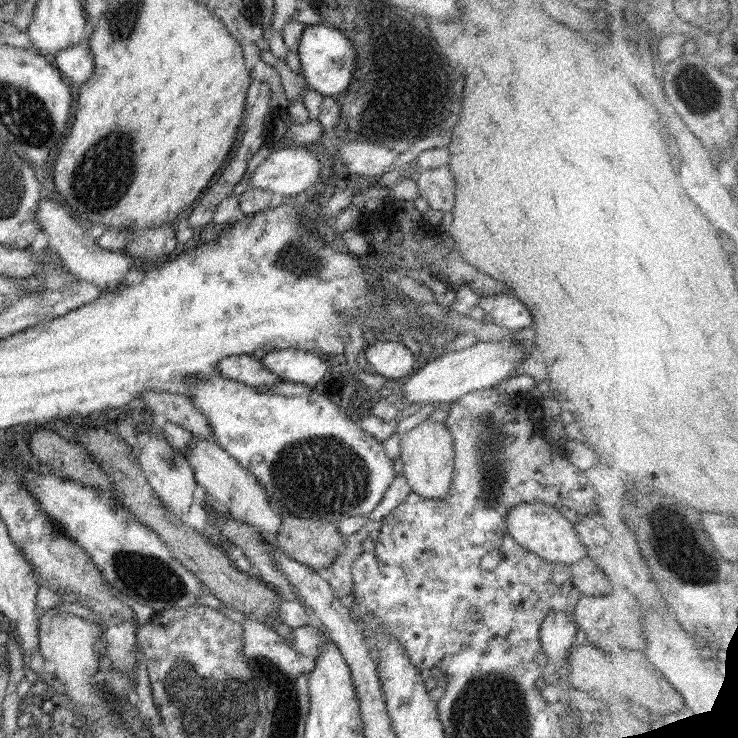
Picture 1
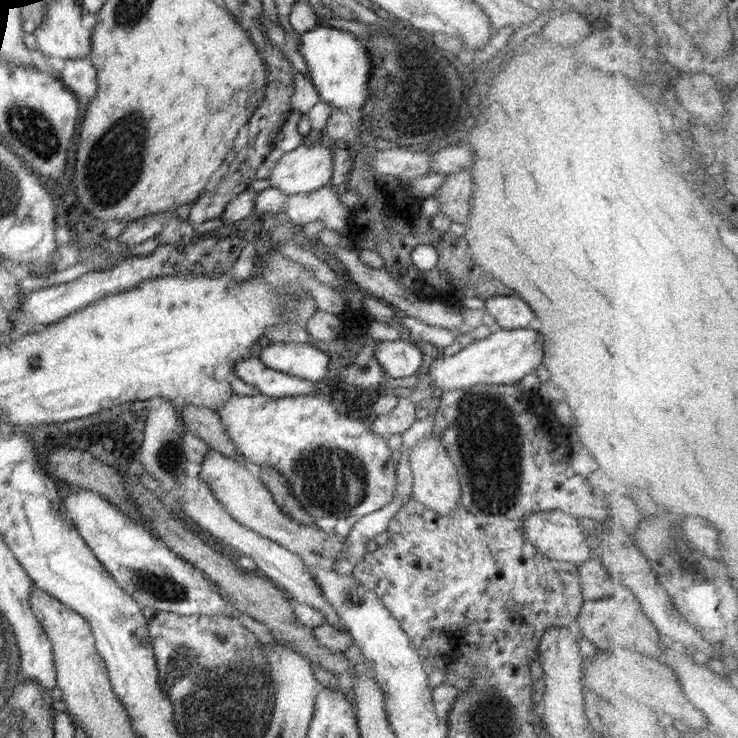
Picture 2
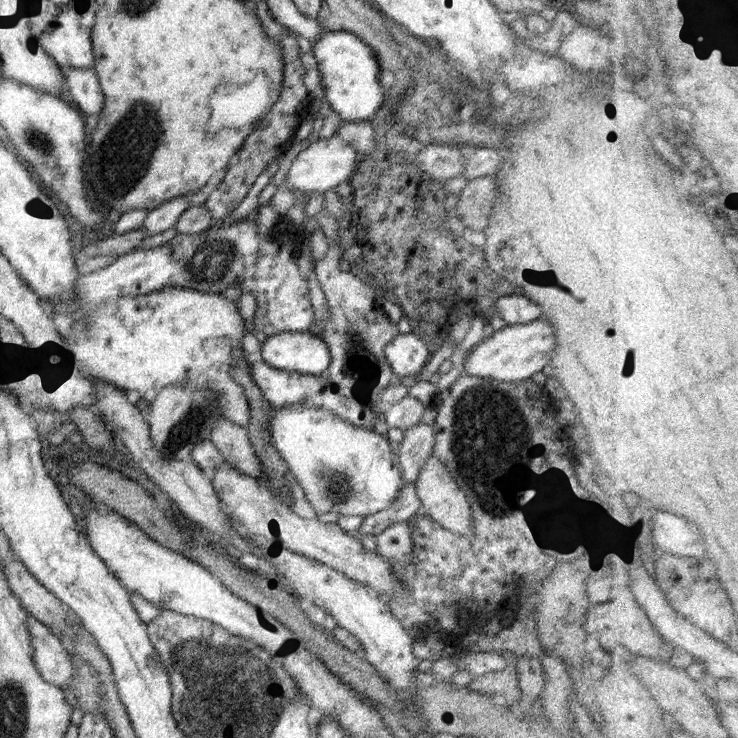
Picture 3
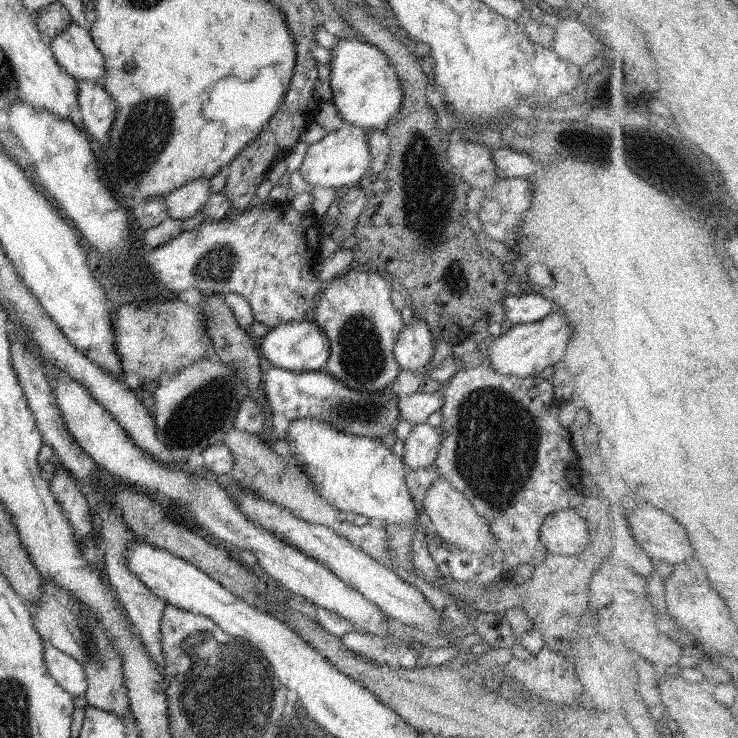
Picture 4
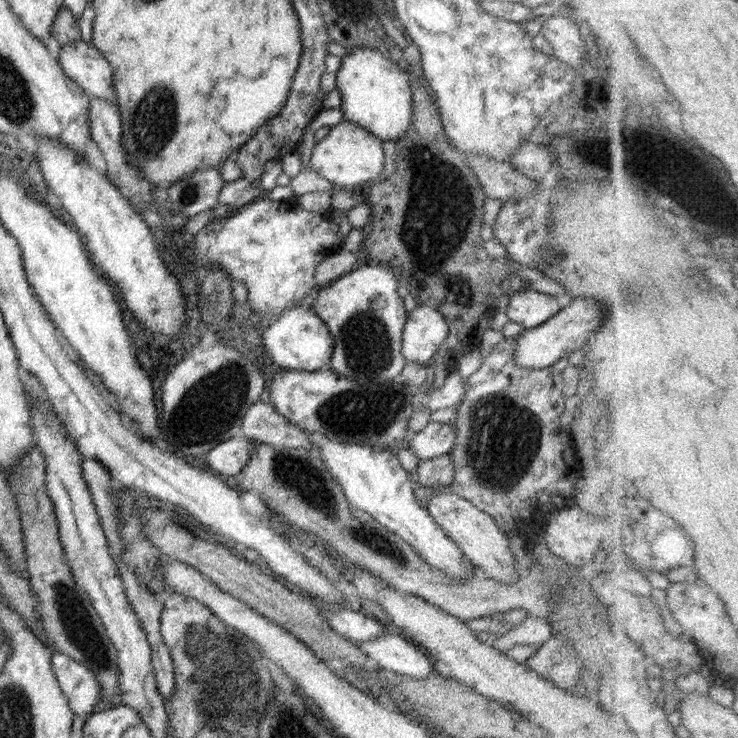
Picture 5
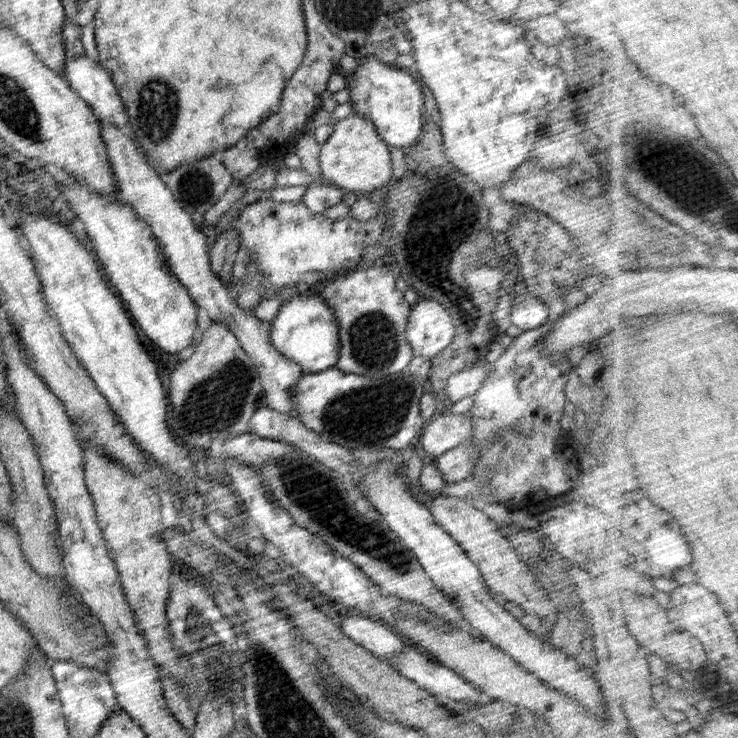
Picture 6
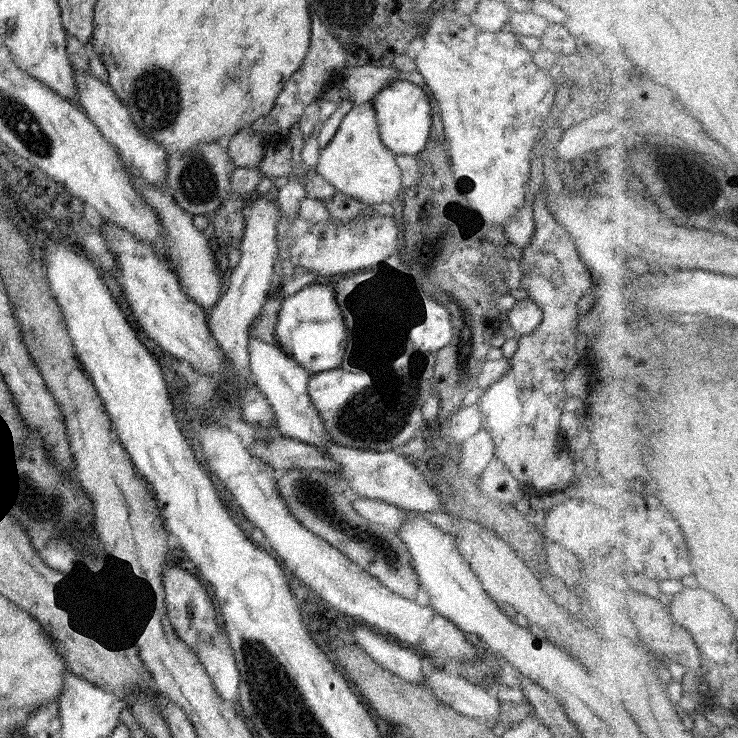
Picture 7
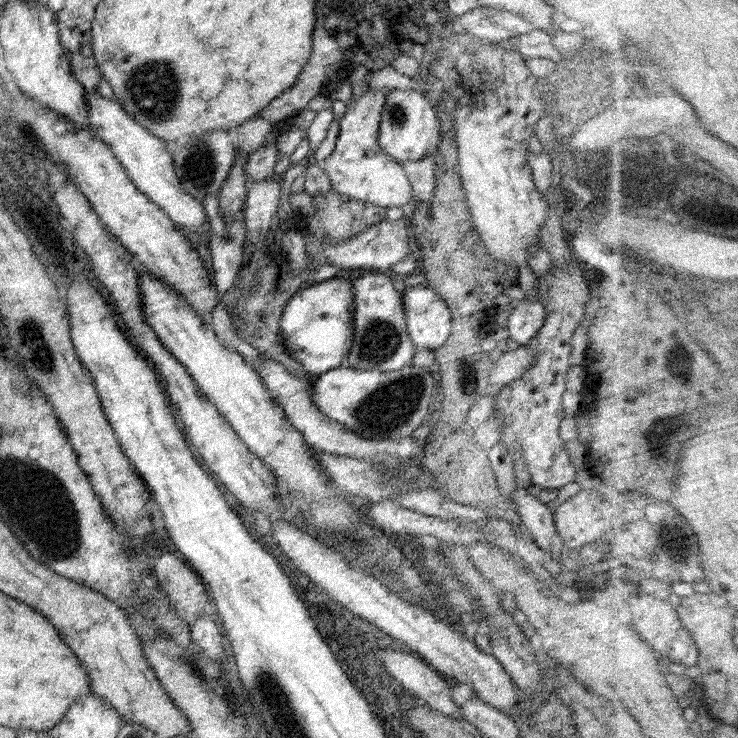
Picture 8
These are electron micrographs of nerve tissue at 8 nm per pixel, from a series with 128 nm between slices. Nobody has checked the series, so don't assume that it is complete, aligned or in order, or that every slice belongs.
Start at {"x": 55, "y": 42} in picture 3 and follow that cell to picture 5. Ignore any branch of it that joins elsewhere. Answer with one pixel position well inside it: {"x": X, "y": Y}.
{"x": 81, "y": 60}

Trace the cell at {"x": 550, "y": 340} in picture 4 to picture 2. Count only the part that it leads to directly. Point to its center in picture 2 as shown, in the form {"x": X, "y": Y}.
{"x": 505, "y": 358}

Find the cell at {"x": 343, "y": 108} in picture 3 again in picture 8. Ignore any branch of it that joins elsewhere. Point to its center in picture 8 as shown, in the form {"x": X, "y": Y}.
{"x": 409, "y": 130}

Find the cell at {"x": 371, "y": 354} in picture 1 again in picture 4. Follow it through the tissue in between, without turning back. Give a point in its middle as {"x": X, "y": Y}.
{"x": 414, "y": 349}

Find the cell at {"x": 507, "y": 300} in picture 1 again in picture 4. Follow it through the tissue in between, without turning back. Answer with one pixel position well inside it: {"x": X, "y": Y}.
{"x": 531, "y": 308}

